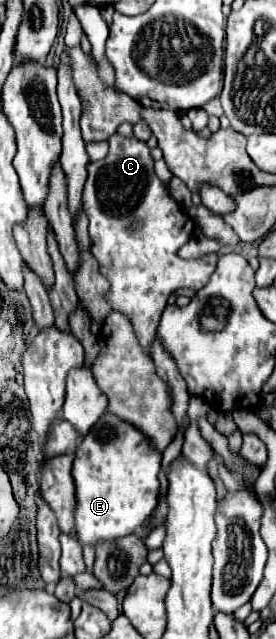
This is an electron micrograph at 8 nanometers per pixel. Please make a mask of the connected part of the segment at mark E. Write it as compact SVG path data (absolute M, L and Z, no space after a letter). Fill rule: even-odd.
M106 413L102 419L92 427L92 431L82 439L76 449L76 459L72 467L72 477L76 485L76 511L74 511L74 535L82 545L96 547L102 541L114 541L126 535L132 535L156 509L158 505L158 471L160 459L148 439L134 429L132 425L124 423L122 419Z

